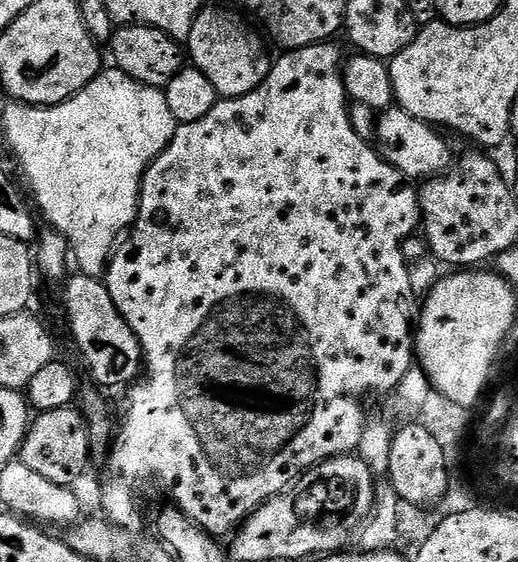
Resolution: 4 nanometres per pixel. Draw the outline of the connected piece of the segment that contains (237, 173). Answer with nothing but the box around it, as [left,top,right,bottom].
[100,40,422,536]

